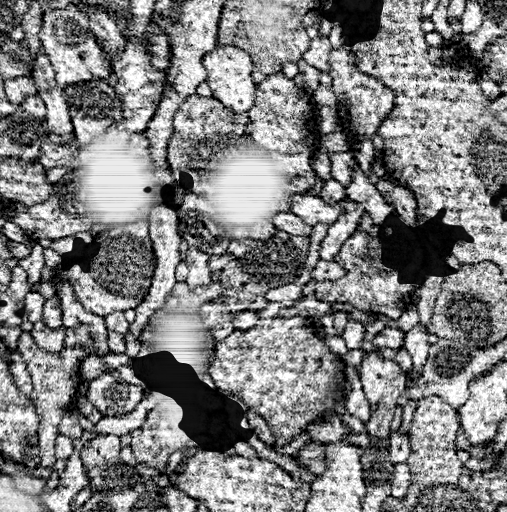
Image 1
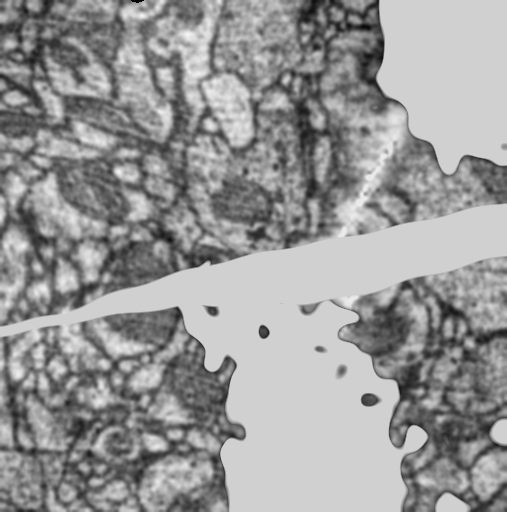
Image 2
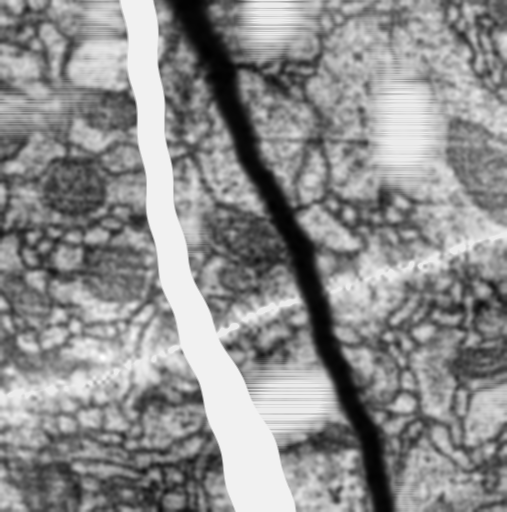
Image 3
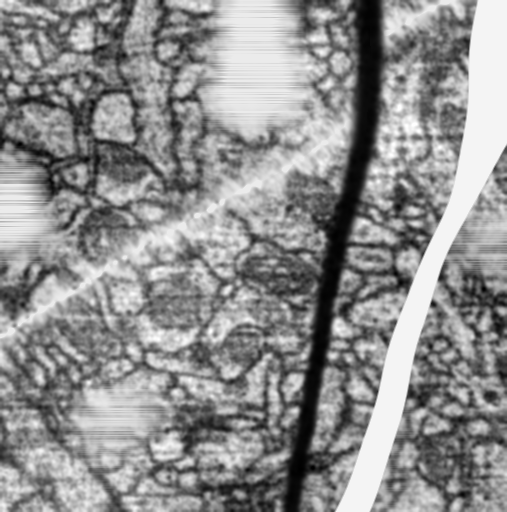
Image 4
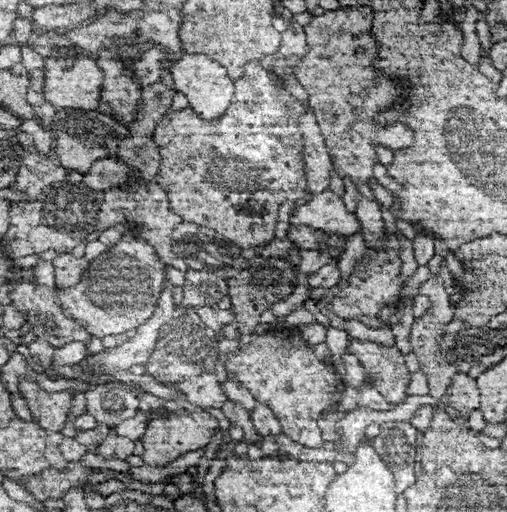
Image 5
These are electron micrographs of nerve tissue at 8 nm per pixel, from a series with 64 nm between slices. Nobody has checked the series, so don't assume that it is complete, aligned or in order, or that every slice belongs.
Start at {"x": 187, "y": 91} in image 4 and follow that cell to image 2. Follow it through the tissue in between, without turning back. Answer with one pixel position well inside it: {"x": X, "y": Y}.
{"x": 166, "y": 77}

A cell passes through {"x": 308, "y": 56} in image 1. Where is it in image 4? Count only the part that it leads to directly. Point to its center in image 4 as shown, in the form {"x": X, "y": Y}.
{"x": 340, "y": 63}

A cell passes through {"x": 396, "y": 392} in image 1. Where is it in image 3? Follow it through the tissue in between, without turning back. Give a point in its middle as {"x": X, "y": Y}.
{"x": 381, "y": 382}

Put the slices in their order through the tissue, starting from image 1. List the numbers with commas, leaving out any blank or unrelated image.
1, 2, 5, 3, 4

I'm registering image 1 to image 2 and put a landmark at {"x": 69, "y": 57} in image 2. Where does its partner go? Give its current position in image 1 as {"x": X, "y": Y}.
{"x": 75, "y": 33}

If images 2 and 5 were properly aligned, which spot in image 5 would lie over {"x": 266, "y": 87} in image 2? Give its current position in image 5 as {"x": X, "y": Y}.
{"x": 241, "y": 69}

